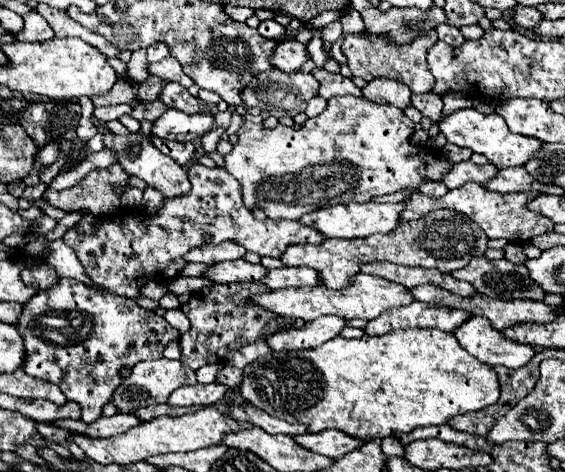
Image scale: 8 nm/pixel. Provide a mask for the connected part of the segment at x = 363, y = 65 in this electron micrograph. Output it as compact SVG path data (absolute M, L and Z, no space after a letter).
M434 30L426 32L424 36L418 36L408 46L392 46L392 44L382 42L376 36L350 34L350 36L346 36L346 40L342 44L342 52L348 58L348 68L352 70L354 76L364 78L366 82L370 82L378 76L394 78L398 82L408 84L414 94L424 94L424 92L432 92L432 88L434 88L434 76L430 74L430 70L426 66L426 54L428 54L428 48L434 46L436 42L438 42L438 36Z

